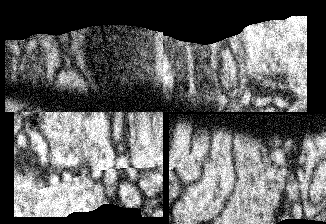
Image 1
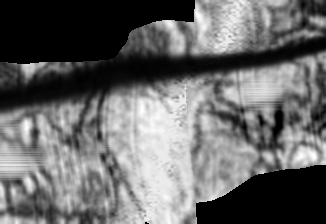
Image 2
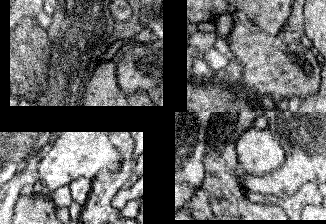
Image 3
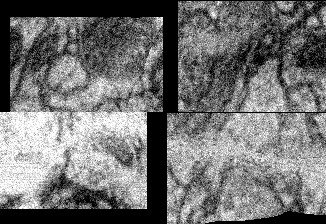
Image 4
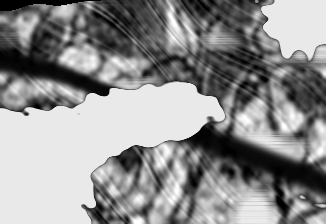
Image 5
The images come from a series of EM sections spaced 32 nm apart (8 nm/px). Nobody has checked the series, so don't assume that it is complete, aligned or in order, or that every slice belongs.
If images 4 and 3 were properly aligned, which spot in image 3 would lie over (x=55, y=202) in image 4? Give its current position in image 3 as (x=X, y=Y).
(x=232, y=105)

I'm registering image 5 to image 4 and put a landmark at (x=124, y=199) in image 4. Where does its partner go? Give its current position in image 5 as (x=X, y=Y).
(x=111, y=207)

